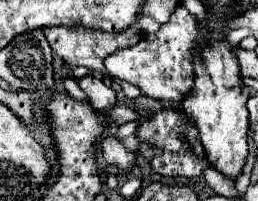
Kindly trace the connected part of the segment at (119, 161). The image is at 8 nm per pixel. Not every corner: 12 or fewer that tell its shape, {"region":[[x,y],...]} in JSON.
{"region":[[116,137],[102,139],[106,163],[118,165],[122,171],[134,165],[130,153]]}

